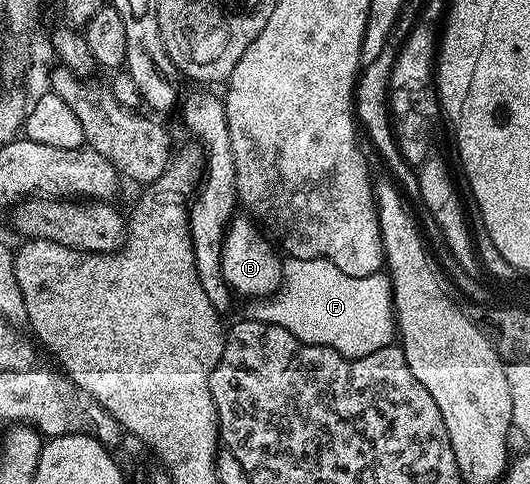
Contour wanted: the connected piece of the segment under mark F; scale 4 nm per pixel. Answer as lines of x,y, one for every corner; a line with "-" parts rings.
288,258
278,291
252,307
250,318
281,325
302,343
332,347
347,359
377,353
377,349
392,346
397,339
390,278
383,273
349,277
327,259

